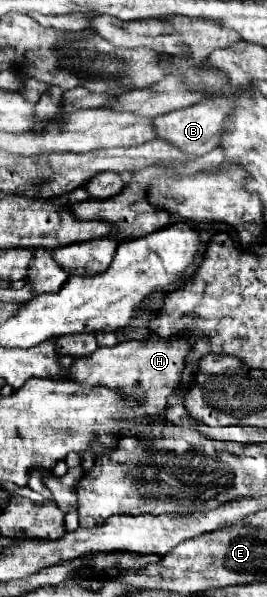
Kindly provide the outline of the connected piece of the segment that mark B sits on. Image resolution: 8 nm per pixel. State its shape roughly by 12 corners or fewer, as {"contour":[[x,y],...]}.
{"contour":[[229,99],[155,117],[159,139],[201,157],[219,145]]}

